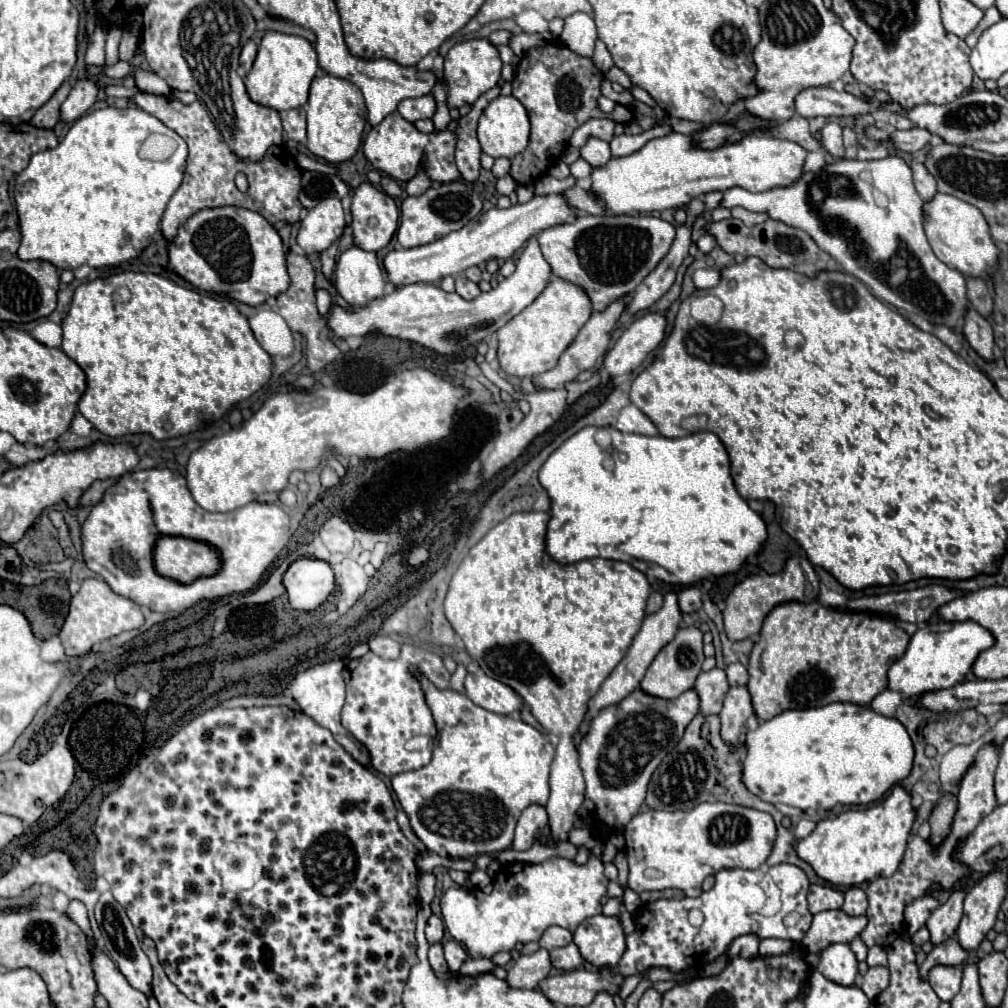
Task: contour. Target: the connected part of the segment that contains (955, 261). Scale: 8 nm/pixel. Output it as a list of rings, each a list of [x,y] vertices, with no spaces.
[[[937,192],[935,198],[931,198],[931,202],[925,202],[923,216],[925,216],[925,232],[929,244],[941,262],[969,276],[987,278],[989,274],[993,274],[997,266],[999,250],[991,240],[989,224],[985,222],[983,214],[975,206],[959,198],[951,198],[949,194]]]

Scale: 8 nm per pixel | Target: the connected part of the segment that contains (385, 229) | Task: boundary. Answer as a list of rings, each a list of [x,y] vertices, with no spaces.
[[[361,184],[351,200],[351,228],[355,244],[363,250],[385,248],[399,228],[399,208],[391,196],[373,184]]]

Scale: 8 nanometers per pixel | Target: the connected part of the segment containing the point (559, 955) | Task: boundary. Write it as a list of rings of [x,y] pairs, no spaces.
[[[575,944],[555,948],[555,950],[549,952],[549,956],[551,956],[551,964],[555,968],[559,968],[559,970],[575,970],[575,968],[579,968],[583,964],[583,958],[581,958]]]

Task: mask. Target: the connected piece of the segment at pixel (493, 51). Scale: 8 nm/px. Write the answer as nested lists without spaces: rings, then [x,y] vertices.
[[[473,38],[455,44],[445,56],[445,80],[447,80],[447,104],[449,108],[461,108],[463,104],[473,104],[481,94],[493,88],[501,78],[503,62],[499,50],[487,38]]]

